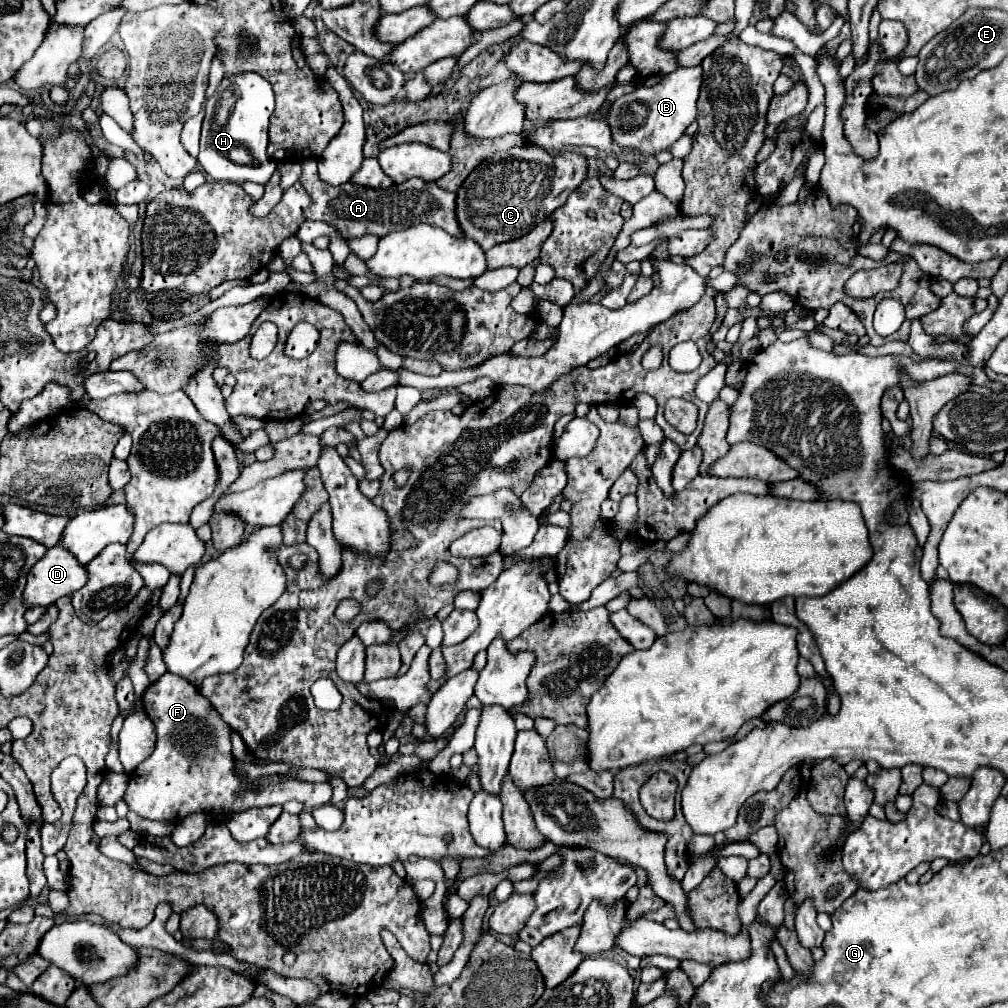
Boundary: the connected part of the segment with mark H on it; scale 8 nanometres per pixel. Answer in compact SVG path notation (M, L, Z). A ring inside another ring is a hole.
M257 72L231 74L219 82L215 94L205 104L201 152L197 158L211 180L235 182L235 184L243 184L251 180L261 186L267 184L267 180L275 170L275 160L271 160L265 152L269 142L267 126L273 108L275 108L275 98L271 84ZM225 90L229 92L227 100L223 100ZM237 158L249 158L249 160L239 162Z

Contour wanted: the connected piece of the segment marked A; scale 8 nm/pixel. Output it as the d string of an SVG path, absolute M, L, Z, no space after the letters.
M313 158L305 160L299 182L313 198L313 204L305 210L305 216L307 220L321 220L337 226L345 238L357 238L363 234L375 234L383 238L387 236L387 232L403 230L421 222L439 226L451 236L461 236L461 228L455 220L455 194L439 188L435 182L407 180L403 184L393 184L391 188L387 188L385 194L385 190L359 188L351 182L345 182L341 186L323 184L323 180L319 180L315 172L317 172L317 162Z

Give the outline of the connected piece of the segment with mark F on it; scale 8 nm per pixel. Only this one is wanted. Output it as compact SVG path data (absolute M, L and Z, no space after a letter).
M165 672L157 682L149 684L141 700L143 710L155 724L157 744L153 754L129 774L129 788L123 798L129 810L141 818L179 824L183 818L203 812L211 820L223 822L231 814L255 806L275 806L287 800L299 800L307 808L317 808L331 800L329 784L283 778L281 774L261 776L257 780L241 778L231 754L231 734L225 734L229 726L189 680Z

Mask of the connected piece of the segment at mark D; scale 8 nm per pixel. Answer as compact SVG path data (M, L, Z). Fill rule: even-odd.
M61 544L49 548L45 556L31 568L27 586L23 590L23 602L27 608L51 606L63 596L71 596L75 590L87 584L87 568L75 560L75 554L67 552Z

